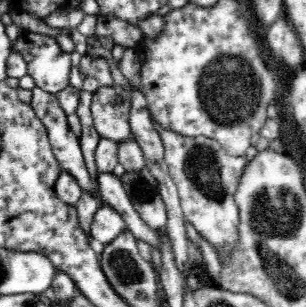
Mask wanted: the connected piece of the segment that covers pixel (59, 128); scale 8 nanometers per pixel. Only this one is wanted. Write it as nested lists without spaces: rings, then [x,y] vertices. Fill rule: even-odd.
[[[39,86],[32,90],[32,94],[30,105],[46,128],[51,151],[57,157],[60,166],[70,172],[83,189],[93,192],[94,185],[82,157],[80,139],[68,125],[68,114],[62,110],[54,94]]]

